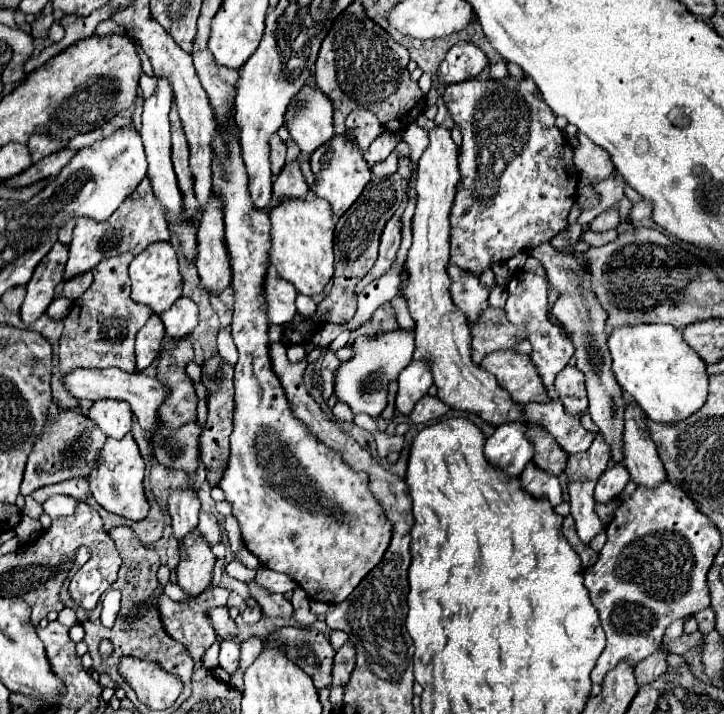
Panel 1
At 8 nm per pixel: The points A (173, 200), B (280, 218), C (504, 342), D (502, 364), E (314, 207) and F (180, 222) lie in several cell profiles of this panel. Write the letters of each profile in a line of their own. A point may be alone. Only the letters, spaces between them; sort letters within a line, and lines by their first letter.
A F
B E
C
D

